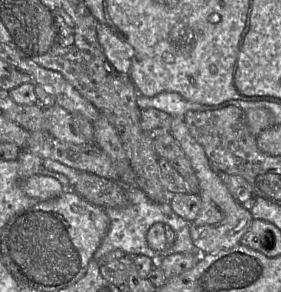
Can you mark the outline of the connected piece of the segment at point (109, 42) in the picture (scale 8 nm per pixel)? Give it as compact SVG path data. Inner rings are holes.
M97 23L97 37L108 61L121 73L131 70L131 48L121 40L107 25Z

